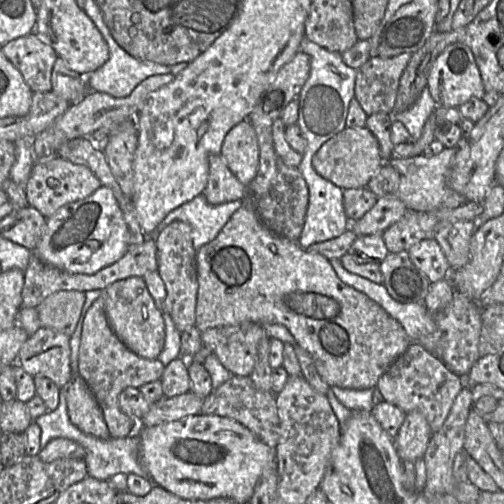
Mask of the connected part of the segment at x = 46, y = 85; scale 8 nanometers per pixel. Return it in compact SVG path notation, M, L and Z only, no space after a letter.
M36 32L1 46L33 92L52 91L52 70L58 55Z

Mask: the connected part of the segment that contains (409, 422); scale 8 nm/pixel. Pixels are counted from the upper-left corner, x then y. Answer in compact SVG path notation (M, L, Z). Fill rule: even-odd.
M420 411L407 412L395 439L399 458L412 463L423 458L431 435L430 425Z

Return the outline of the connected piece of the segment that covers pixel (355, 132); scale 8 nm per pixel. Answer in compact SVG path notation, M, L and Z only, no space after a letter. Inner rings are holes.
M365 127L344 129L325 142L312 158L314 170L342 189L365 188L382 164L379 144Z

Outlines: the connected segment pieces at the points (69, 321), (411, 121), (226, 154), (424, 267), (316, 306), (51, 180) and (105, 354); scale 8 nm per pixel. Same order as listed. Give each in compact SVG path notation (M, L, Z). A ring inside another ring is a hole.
M58 291L45 298L37 307L42 326L72 336L85 304L85 292Z
M425 88L417 102L407 111L391 113L393 119L399 121L407 129L414 140L418 140L429 117L436 110L436 103Z
M248 120L239 122L227 133L221 155L232 173L248 187L258 173L260 161L257 135Z
M424 239L409 250L411 262L422 271L431 283L448 278L451 266L435 239Z
M248 197L243 200L243 205L232 215L217 237L197 250L196 263L199 288L197 293L195 327L199 331L203 332L212 328L233 326L245 322L257 323L260 325L281 324L285 326L294 337L296 345L302 347L311 355L318 374L330 387L347 389L375 388L381 375L412 344L411 339L402 325L366 294L341 281L331 262L326 257L318 253L309 252L307 249L300 247L297 242L276 235L270 231L262 223L256 211L248 202Z
M54 156L47 162L34 163L24 187L29 206L37 209L45 218L49 218L62 206L90 196L101 185L97 176L88 167Z
M105 292L98 297L85 314L80 338L78 376L81 377L97 400L110 438L119 439L132 435L138 428L137 420L123 413L118 396L129 387L140 388L160 380L165 366L158 359L141 358L132 352L114 333L105 314Z

